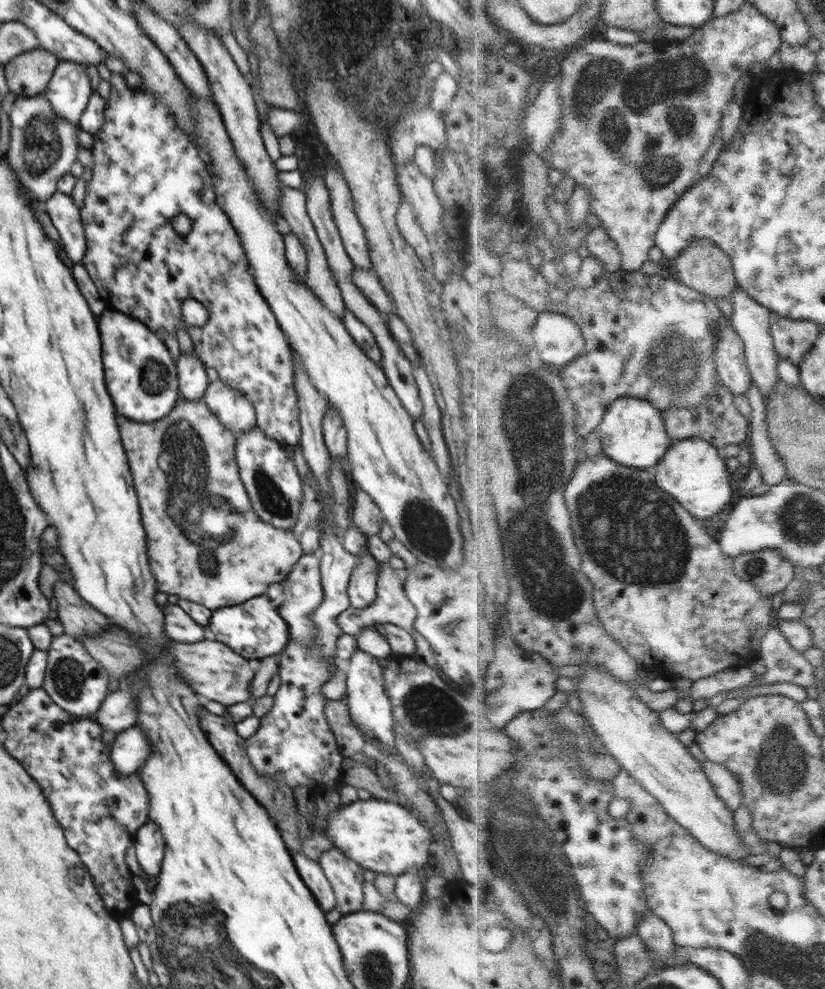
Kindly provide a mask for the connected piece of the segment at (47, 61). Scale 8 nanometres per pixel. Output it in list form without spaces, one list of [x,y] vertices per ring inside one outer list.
[[[42,48],[12,58],[3,66],[9,92],[18,97],[43,94],[59,62],[52,52]]]

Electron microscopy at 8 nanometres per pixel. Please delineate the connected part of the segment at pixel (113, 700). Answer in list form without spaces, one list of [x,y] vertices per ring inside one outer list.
[[[128,684],[106,695],[100,708],[92,716],[102,730],[113,730],[115,733],[136,725],[136,691]]]

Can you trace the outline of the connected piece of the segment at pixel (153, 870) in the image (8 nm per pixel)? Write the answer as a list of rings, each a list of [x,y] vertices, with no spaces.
[[[148,821],[137,830],[134,848],[142,870],[156,877],[160,873],[165,850],[164,839],[156,823]]]

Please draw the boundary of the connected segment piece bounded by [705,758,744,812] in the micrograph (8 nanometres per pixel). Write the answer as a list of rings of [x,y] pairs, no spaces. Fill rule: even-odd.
[[[707,758],[705,769],[716,790],[719,791],[720,797],[730,805],[732,811],[736,812],[740,806],[744,805],[742,783],[728,765],[722,765]]]

